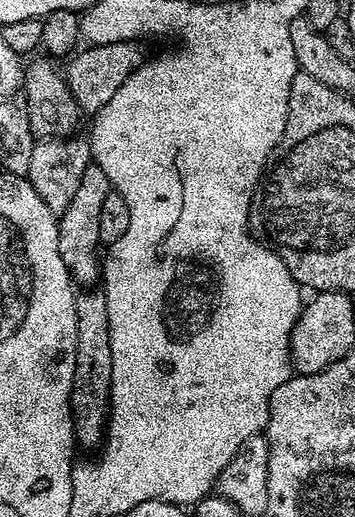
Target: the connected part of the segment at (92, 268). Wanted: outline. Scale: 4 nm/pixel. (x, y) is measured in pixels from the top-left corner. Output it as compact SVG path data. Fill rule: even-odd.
M89 164L84 170L82 184L78 184L78 192L74 192L74 200L70 200L70 208L58 215L58 252L62 252L62 264L66 264L68 275L80 288L92 288L102 278L102 243L98 232L98 215L102 212L102 204L106 196L113 194L113 188L106 172L95 164Z

